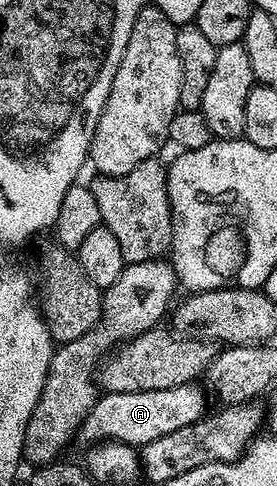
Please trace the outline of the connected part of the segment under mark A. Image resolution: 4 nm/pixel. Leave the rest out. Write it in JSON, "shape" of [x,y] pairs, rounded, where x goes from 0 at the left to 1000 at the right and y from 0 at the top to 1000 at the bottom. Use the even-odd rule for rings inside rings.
{"shape":[[[682,790],[643,798],[599,798],[570,807],[440,807],[437,811],[379,809],[350,817],[332,846],[282,887],[285,907],[343,914],[379,905],[448,909],[458,918],[513,922],[570,897],[603,897],[610,889],[643,889],[718,860],[740,858],[736,811],[718,792]]]}

